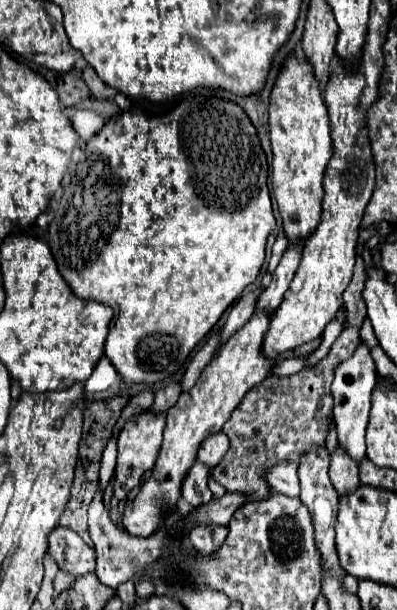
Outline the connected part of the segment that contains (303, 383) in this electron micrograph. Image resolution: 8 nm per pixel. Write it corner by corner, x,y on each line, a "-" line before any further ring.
361,229
357,242
357,258
355,263
355,271
353,271
353,279
349,283
349,287
345,289
345,295
343,295
343,301
345,301
345,307
347,307
347,315
349,315
349,327
345,327
341,331
341,335
337,337
337,341
333,343
329,355
325,359
321,359
313,369
303,369
299,371
297,375
293,377
267,377
263,383
255,385
245,397
243,401
235,407
235,411
231,413
229,421
225,423
223,431
227,433
229,441
231,441
231,447
229,451
225,453
225,457
221,459
221,463
213,469
213,477
221,483
221,485
229,485
227,489
229,491
243,491
243,493
249,493
249,499
251,501
257,501
257,499
265,499
269,497
269,485
261,479
261,467
269,467
269,463
281,463
283,459
293,459
295,463
299,463
299,453
311,449
313,445
323,445
325,443
325,437
327,437
327,425
329,425
329,419
333,415
333,397
331,397
331,381
333,381
333,367
337,367
337,363
345,361
345,357
349,357
355,349
357,349
357,343
361,341
359,339
359,327
367,315
365,311
365,299
363,299
363,289
365,289
365,261
363,261
363,245
372,236
373,231
369,229

